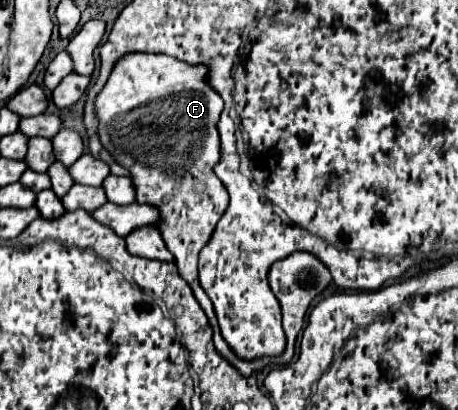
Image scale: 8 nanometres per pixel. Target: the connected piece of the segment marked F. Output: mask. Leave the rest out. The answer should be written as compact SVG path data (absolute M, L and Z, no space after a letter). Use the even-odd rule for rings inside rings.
M131 52L129 56L121 56L113 72L109 74L109 80L105 88L97 94L95 98L95 116L99 120L99 140L103 148L109 150L109 154L115 158L117 164L129 170L129 176L133 180L135 188L135 200L139 204L153 204L155 208L161 208L161 224L157 224L169 252L175 256L175 264L179 268L179 274L183 280L189 282L197 302L205 310L209 324L213 328L213 342L217 352L233 364L241 376L249 378L253 372L261 372L263 368L275 364L273 358L259 358L251 362L239 360L231 348L225 344L219 332L219 324L213 312L213 304L209 296L203 292L199 286L197 278L197 254L199 250L209 242L219 218L229 206L229 196L223 186L223 182L215 176L213 166L219 162L219 152L221 152L221 142L217 136L217 120L223 112L223 100L221 96L211 88L209 80L205 80L209 68L199 64L191 66L185 62L179 62L171 56L165 54L141 54L141 52Z

